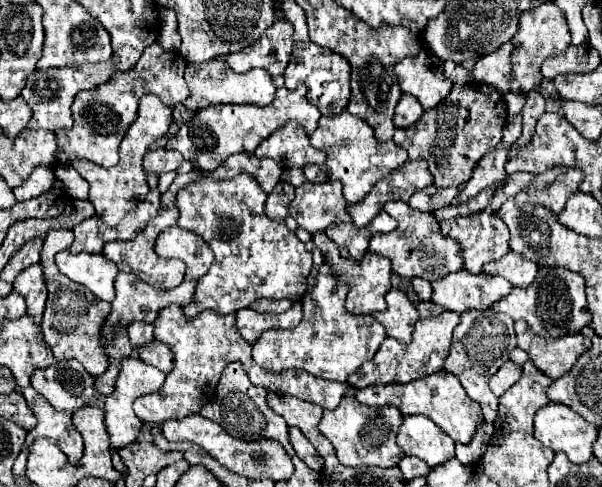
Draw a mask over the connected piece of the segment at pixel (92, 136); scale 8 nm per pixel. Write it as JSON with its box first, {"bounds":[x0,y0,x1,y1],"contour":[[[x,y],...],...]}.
{"bounds":[56,42,188,168],"contour":[[[154,42],[148,46],[134,68],[126,72],[116,72],[106,84],[100,84],[92,90],[80,92],[72,104],[72,130],[56,130],[58,158],[66,162],[74,162],[78,158],[86,158],[98,166],[110,168],[118,162],[118,146],[124,138],[130,124],[136,120],[136,108],[144,94],[158,94],[160,100],[168,106],[176,106],[188,98],[188,86],[184,82],[186,62],[178,52],[164,52]]]}

